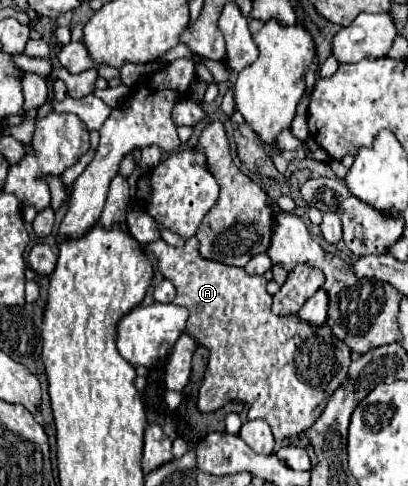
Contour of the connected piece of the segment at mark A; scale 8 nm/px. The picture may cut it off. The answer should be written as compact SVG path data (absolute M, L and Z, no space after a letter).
M195 237L187 239L183 247L173 247L159 239L149 243L147 249L155 253L163 277L173 281L177 287L177 297L173 303L189 309L185 333L209 349L209 365L199 389L199 409L209 413L223 407L225 401L235 399L249 405L249 419L265 419L269 423L275 441L305 433L321 417L335 389L347 379L351 365L349 347L331 333L329 325L315 327L303 321L299 315L273 315L271 295L265 291L267 279L261 275L247 275L243 267L229 267L201 259Z

